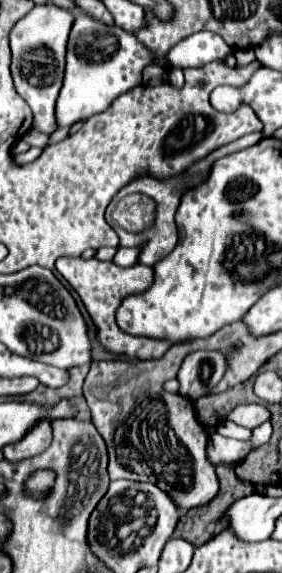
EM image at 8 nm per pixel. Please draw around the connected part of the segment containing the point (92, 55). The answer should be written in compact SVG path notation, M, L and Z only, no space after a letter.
M76 16L66 54L66 76L56 102L56 128L72 126L104 112L118 96L142 84L142 68L152 64L150 52L126 30L104 26L90 16Z

